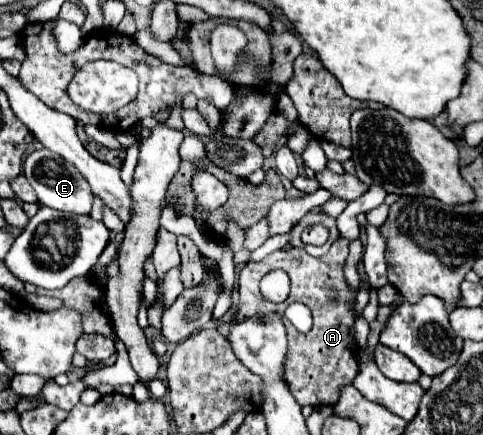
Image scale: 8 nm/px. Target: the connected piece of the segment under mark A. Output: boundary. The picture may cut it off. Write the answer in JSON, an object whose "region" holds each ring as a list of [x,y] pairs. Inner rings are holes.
{"region":[[[338,236],[338,240],[330,246],[328,254],[314,258],[306,254],[302,248],[290,248],[290,250],[276,250],[270,256],[266,256],[260,262],[248,262],[240,270],[240,308],[236,314],[232,314],[230,320],[218,322],[218,332],[228,336],[230,326],[234,322],[242,322],[242,318],[254,318],[268,312],[280,312],[292,304],[292,302],[304,302],[314,316],[314,326],[308,334],[298,332],[292,324],[286,322],[286,334],[288,334],[288,354],[284,360],[284,378],[286,386],[296,398],[300,406],[334,406],[338,402],[338,390],[346,384],[352,384],[352,378],[358,372],[356,352],[356,330],[354,330],[354,292],[348,286],[344,278],[344,264],[348,258],[348,240],[344,236]],[[282,268],[292,282],[290,294],[284,302],[274,304],[266,298],[262,298],[258,282],[262,276],[266,276],[270,270]],[[334,294],[334,298],[330,298]]]}

